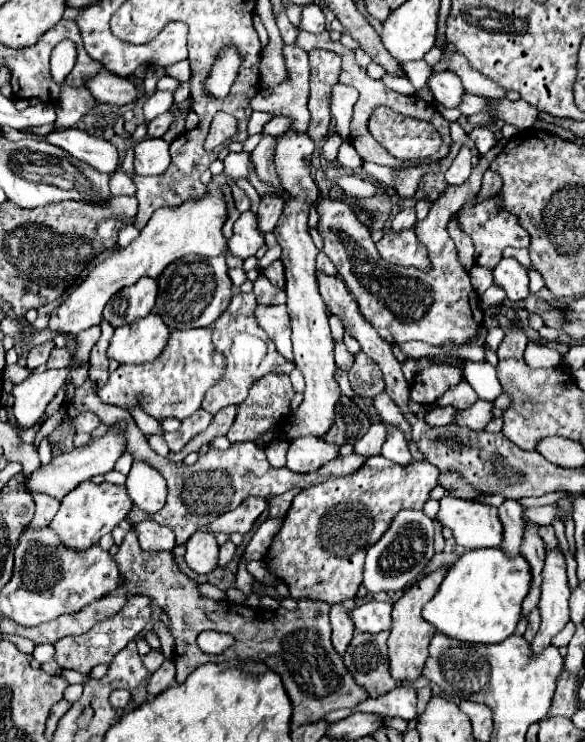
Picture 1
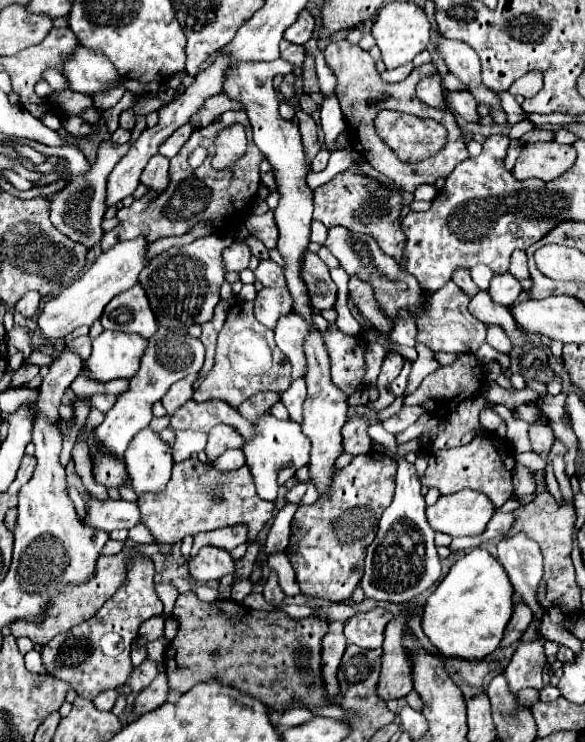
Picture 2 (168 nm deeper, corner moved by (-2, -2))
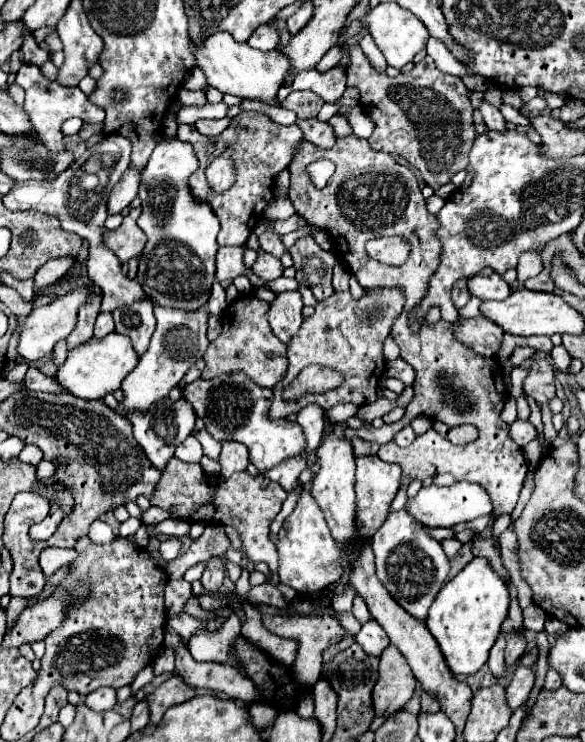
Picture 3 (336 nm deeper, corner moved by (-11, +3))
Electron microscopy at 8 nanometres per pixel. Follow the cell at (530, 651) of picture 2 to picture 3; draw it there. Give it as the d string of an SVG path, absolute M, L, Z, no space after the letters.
M517 667L511 683L507 685L507 703L511 709L517 709L519 705L523 705L531 693L535 685L535 671L533 667Z

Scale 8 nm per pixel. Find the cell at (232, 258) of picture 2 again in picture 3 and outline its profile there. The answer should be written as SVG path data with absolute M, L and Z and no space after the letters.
M239 245L239 247L221 247L217 251L217 279L219 281L223 281L223 279L233 281L239 275L247 275L249 279L253 279L253 271L251 271L251 267L245 265L243 253L245 253L243 245Z

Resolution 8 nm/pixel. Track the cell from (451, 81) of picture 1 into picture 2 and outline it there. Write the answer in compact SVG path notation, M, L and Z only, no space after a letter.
M448 92L448 106L460 114L466 122L480 122L478 102L470 92Z

